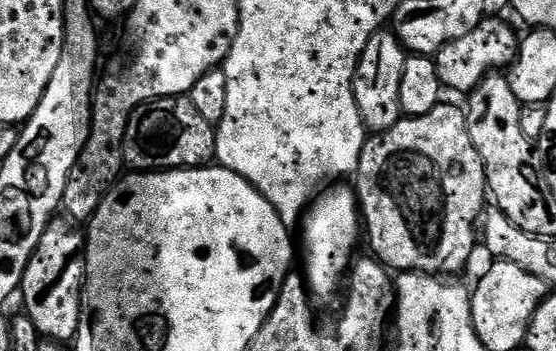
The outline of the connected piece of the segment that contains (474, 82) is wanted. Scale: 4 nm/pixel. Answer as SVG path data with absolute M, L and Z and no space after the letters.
M486 16L480 24L471 28L467 36L459 36L451 44L437 51L435 61L439 68L441 85L446 91L458 90L461 96L468 95L481 81L494 72L501 72L517 57L519 34L505 23L501 16Z

